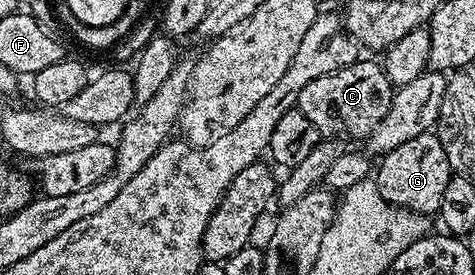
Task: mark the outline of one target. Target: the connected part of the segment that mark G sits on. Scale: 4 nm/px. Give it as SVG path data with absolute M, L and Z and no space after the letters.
M428 132L421 136L413 136L413 140L405 140L405 144L397 144L388 154L378 159L379 167L374 167L373 181L377 192L381 192L383 199L391 206L400 206L403 210L412 210L415 214L428 216L438 215L441 208L441 199L449 180L453 176L449 156L445 156L445 148L441 148L441 140L438 133Z

